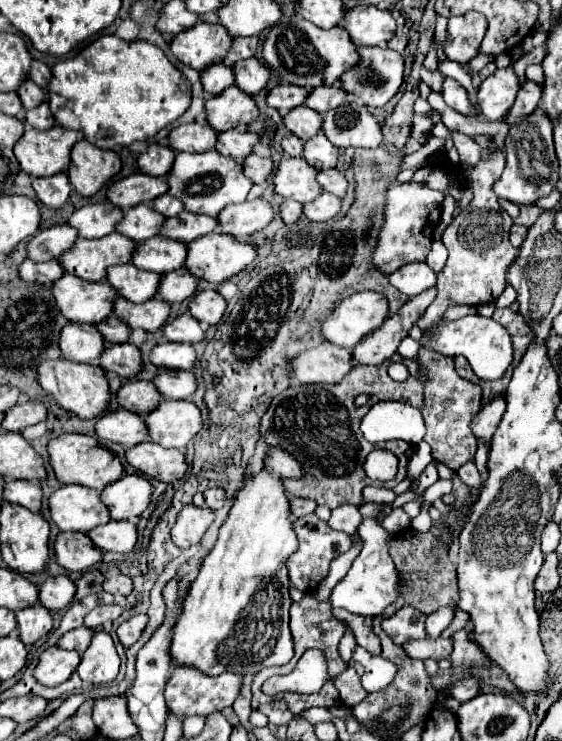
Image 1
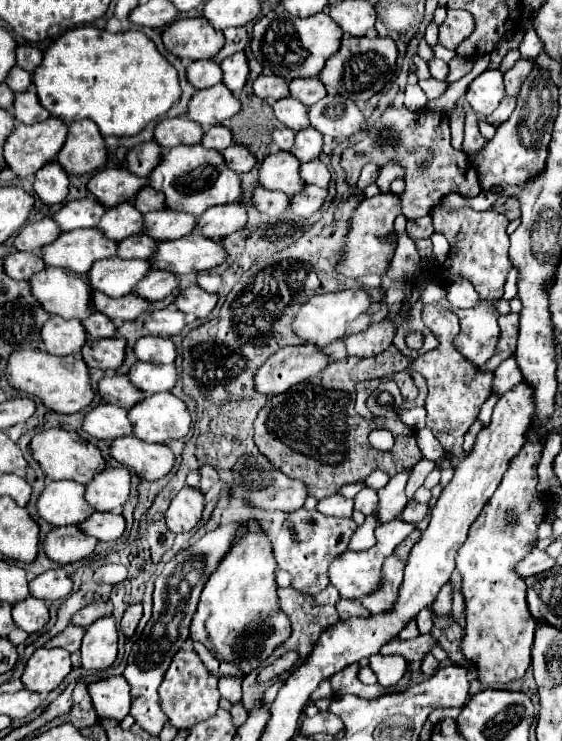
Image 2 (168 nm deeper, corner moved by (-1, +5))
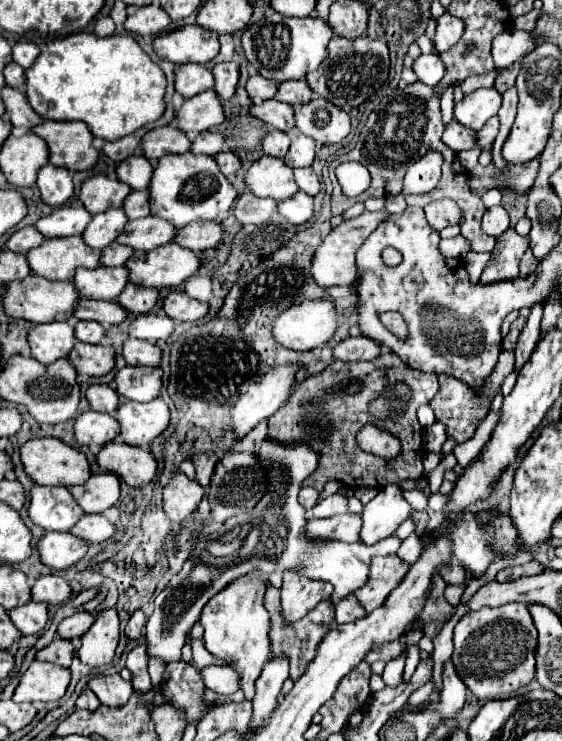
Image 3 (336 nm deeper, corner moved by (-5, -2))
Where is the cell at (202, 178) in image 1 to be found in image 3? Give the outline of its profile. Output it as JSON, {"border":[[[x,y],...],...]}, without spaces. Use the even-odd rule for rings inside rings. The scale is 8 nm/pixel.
{"border":[[[191,152],[159,158],[149,186],[151,214],[171,222],[175,228],[183,228],[193,220],[219,222],[231,212],[235,198],[235,188],[219,172],[215,160],[211,156],[195,156]]]}

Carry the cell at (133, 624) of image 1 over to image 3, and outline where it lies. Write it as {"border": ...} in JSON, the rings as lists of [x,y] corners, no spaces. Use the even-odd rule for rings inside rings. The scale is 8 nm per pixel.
{"border":[[[135,610],[131,620],[127,622],[125,626],[125,634],[131,638],[131,640],[137,640],[143,636],[143,630],[145,630],[145,624],[147,624],[147,614],[143,610]]]}

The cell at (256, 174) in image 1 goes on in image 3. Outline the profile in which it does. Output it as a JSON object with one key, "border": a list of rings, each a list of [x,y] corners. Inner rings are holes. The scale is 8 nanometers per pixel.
{"border":[[[219,152],[219,156],[215,154],[213,158],[215,158],[219,170],[221,170],[225,176],[233,176],[233,174],[241,168],[241,162],[239,162],[239,158],[237,158],[233,152]]]}

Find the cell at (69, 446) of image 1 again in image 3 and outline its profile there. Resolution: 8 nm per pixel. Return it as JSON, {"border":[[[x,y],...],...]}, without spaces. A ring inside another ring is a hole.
{"border":[[[35,438],[35,440],[25,442],[21,446],[21,462],[27,476],[35,484],[41,484],[41,486],[67,486],[69,488],[75,484],[83,484],[83,480],[91,476],[87,458],[79,450],[61,442],[59,438]]]}

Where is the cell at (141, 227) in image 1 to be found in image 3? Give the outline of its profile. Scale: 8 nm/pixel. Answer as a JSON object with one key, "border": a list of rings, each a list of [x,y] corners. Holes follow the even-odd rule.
{"border":[[[109,208],[107,212],[95,214],[81,236],[85,244],[101,250],[107,244],[111,244],[119,236],[119,232],[123,232],[125,222],[127,222],[127,216],[121,208]]]}

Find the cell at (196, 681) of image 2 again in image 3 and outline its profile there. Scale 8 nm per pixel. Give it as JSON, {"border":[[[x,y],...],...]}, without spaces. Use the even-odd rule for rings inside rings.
{"border":[[[183,660],[167,664],[163,674],[163,692],[167,692],[171,706],[185,710],[189,722],[201,720],[211,710],[211,706],[203,702],[205,684],[199,672]]]}

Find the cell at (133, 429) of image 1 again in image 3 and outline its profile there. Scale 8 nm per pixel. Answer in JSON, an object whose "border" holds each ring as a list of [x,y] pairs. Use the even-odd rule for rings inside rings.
{"border":[[[87,410],[75,420],[75,440],[79,444],[103,446],[117,436],[119,436],[119,422],[109,414]]]}

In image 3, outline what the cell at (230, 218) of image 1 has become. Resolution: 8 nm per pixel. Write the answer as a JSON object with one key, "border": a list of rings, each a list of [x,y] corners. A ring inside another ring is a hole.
{"border":[[[193,222],[187,224],[185,228],[181,228],[175,234],[175,244],[179,244],[181,248],[189,248],[193,252],[203,252],[209,248],[215,248],[223,238],[223,228],[221,224],[215,222]]]}

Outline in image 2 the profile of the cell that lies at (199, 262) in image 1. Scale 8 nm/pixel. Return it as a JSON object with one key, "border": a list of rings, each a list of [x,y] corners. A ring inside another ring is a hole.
{"border":[[[193,231],[187,237],[159,243],[159,251],[151,261],[151,267],[165,269],[175,275],[185,275],[193,271],[211,271],[217,265],[225,263],[225,259],[227,249],[221,241]]]}

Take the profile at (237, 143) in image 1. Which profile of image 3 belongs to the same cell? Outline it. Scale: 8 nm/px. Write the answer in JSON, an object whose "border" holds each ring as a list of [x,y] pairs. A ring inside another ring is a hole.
{"border":[[[201,132],[199,136],[195,136],[195,140],[191,142],[191,152],[193,154],[207,154],[213,156],[217,152],[223,150],[223,136],[217,132]]]}

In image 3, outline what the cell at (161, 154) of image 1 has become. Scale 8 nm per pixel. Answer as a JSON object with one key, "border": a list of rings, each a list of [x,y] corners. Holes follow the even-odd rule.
{"border":[[[139,154],[139,156],[129,156],[123,162],[119,162],[115,172],[121,182],[131,186],[131,190],[147,190],[151,182],[153,166],[149,164],[145,156]]]}

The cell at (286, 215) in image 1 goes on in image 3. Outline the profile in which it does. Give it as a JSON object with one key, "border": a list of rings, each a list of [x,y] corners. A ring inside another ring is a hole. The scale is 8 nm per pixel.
{"border":[[[243,192],[235,200],[233,214],[239,224],[261,224],[271,214],[275,214],[275,208],[277,208],[275,200],[257,198],[257,196],[251,196],[251,192]]]}

